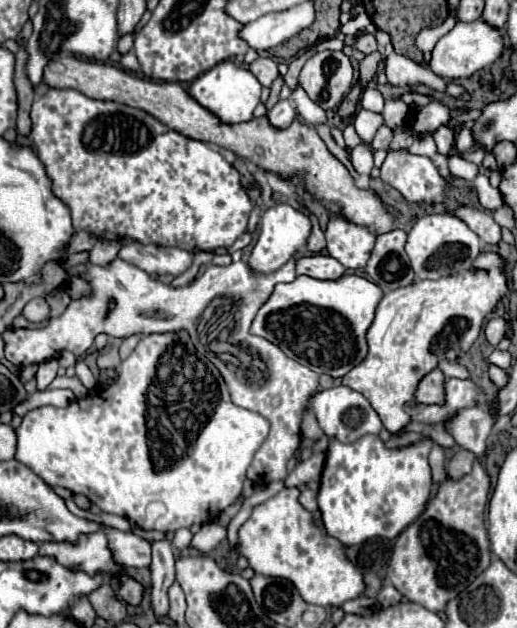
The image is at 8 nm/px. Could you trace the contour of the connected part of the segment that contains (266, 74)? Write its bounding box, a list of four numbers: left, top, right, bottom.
[249,57,279,87]

